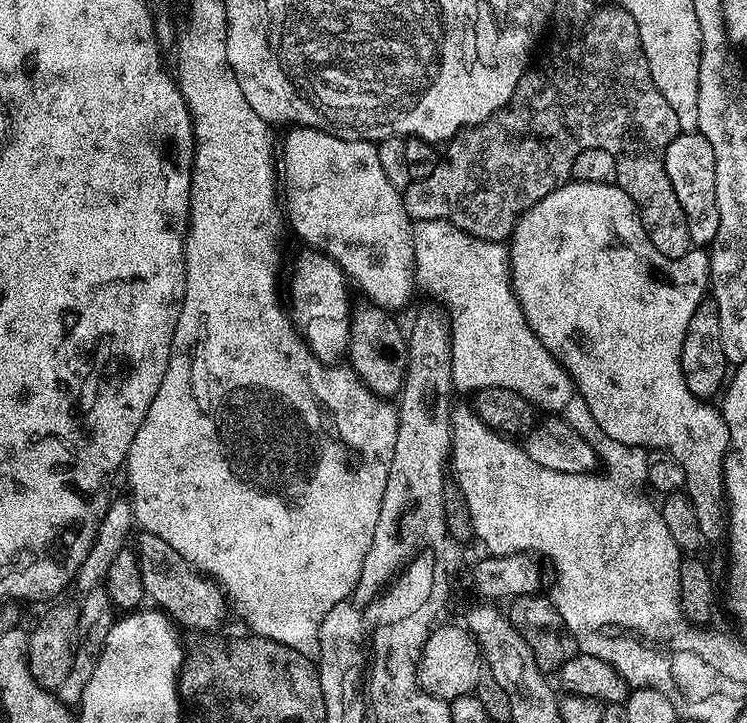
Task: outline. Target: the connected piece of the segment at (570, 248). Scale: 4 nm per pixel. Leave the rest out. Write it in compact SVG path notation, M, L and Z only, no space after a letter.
M569 182L562 185L558 190L546 194L542 202L530 206L520 215L520 221L514 226L512 235L506 244L508 250L508 270L512 277L512 289L522 306L522 314L526 314L526 322L530 322L530 330L550 350L552 357L568 371L572 377L575 391L590 406L590 414L594 414L594 422L623 444L638 446L645 450L659 450L669 452L678 462L684 471L686 491L694 502L694 514L698 514L698 522L702 530L708 534L716 523L721 523L726 512L726 497L724 495L724 457L728 455L730 441L728 439L728 427L723 415L711 408L711 403L705 402L701 397L695 396L686 386L686 378L682 370L682 342L686 338L686 326L690 326L690 318L694 318L694 310L706 298L710 288L710 256L707 251L693 250L687 252L682 258L666 258L650 242L646 230L640 221L640 214L636 210L635 202L616 184L582 184Z

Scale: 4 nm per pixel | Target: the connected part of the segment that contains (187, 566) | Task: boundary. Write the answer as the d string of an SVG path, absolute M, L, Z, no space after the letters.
M141 531L140 541L135 541L134 548L140 558L140 569L144 582L144 595L149 601L153 600L159 611L167 614L181 629L197 628L200 634L212 634L224 624L224 619L230 616L230 605L215 580L201 574L192 567L192 563L174 546L162 542L154 534Z

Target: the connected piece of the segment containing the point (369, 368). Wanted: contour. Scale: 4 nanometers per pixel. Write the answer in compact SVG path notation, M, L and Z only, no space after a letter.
M363 302L351 309L350 319L348 322L348 351L347 359L350 361L350 367L357 376L363 380L372 392L385 398L392 398L399 393L404 386L406 370L408 369L408 342L406 339L405 329L400 329L400 324L395 320L393 313L386 308L380 308L377 304Z

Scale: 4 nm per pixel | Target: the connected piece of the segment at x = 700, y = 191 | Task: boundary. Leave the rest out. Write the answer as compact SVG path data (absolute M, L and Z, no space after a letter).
M699 131L681 132L666 150L666 174L670 174L670 186L674 186L674 194L678 194L682 210L686 210L686 226L690 226L693 245L711 245L718 234L714 146L710 146L710 142L706 142Z

